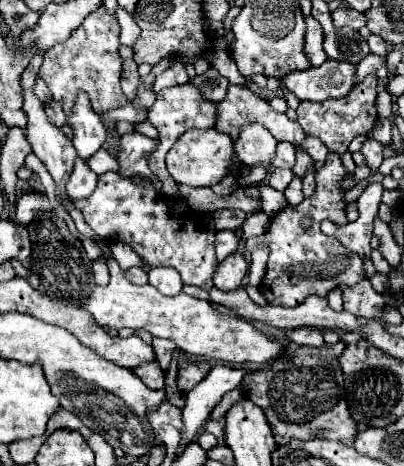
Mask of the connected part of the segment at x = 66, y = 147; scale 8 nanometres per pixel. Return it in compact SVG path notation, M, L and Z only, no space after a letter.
M30 88L30 90L22 90L22 100L24 100L22 110L24 110L26 118L28 118L26 138L28 138L30 146L32 146L32 152L44 162L44 166L46 166L48 172L52 174L52 178L54 178L54 182L56 182L56 198L60 200L62 196L66 196L64 186L66 186L66 182L68 182L68 178L70 178L70 174L72 174L72 166L74 166L78 154L76 154L74 146L72 146L72 140L62 132L62 128L54 126L54 124L48 120L46 112L44 112L44 104L40 102L40 98L34 94L32 88Z

